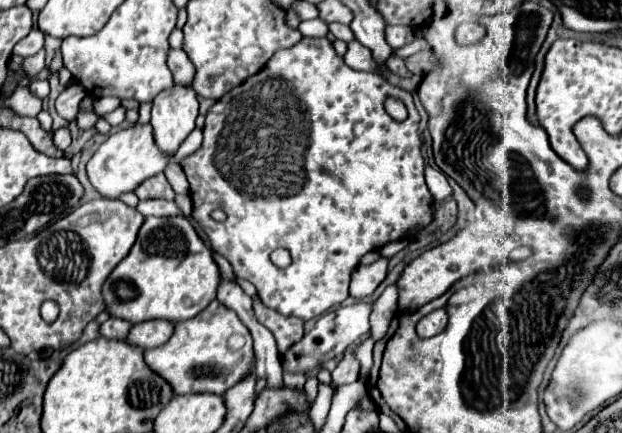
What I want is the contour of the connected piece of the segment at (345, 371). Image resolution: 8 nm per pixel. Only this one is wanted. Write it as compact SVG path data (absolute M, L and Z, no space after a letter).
M364 334L345 350L345 356L341 358L341 362L337 364L337 368L331 373L331 386L333 386L333 388L339 388L339 386L343 386L343 384L351 384L351 382L358 380L360 363L358 360L355 360L354 350L358 344L368 337L369 334Z

